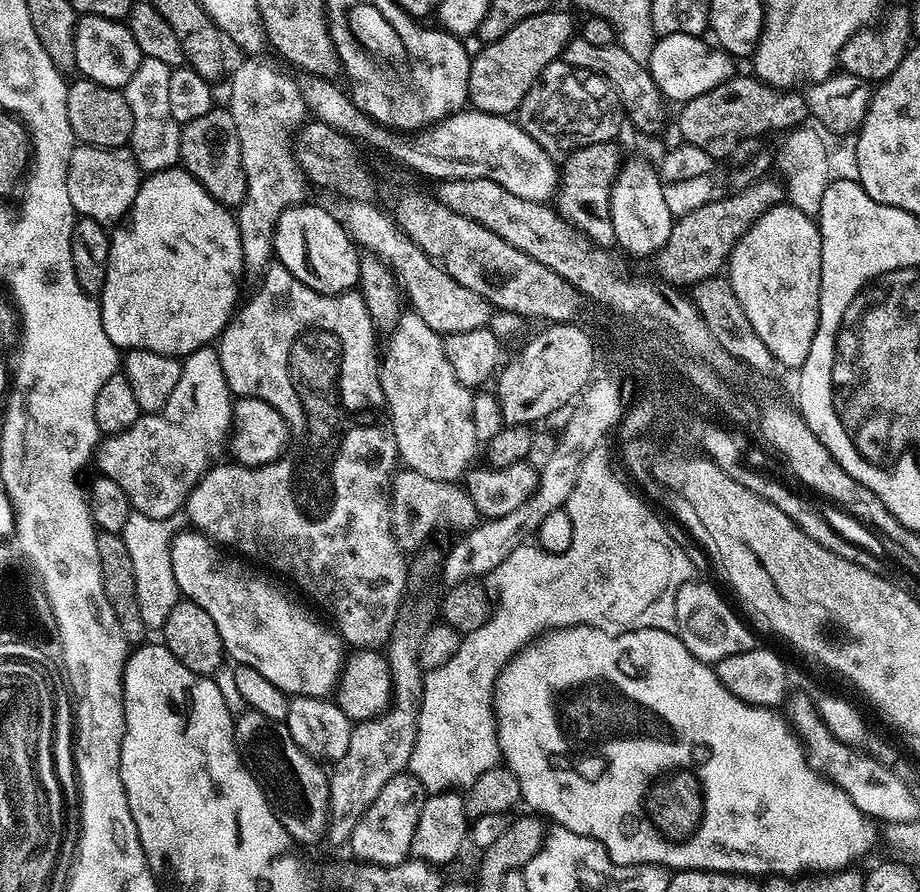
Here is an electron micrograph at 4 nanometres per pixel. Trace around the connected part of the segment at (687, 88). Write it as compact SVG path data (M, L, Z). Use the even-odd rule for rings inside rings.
M670 34L659 37L652 45L652 53L648 56L646 67L654 78L658 90L665 101L683 102L698 98L698 94L706 94L706 90L714 90L722 82L726 82L734 74L733 57L723 48L707 44L707 39L690 34Z

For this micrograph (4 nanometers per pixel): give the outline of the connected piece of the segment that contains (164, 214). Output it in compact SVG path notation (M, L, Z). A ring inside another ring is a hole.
M181 166L163 169L161 172L154 172L145 175L140 182L140 189L134 198L132 208L127 216L115 225L111 233L110 254L108 255L108 265L106 266L106 282L104 288L98 293L98 303L102 314L102 326L110 338L110 342L116 344L117 349L150 350L154 354L163 356L175 356L183 358L192 355L194 350L209 347L223 332L228 321L232 319L234 309L237 307L236 300L236 279L246 272L242 254L242 243L239 238L239 226L237 217L233 215L230 208L220 204L203 188L195 178Z

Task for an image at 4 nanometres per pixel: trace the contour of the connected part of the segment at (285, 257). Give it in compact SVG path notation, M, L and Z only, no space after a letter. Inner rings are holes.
M309 202L296 203L285 209L276 222L272 238L275 259L298 282L319 292L351 292L360 282L361 253L335 215Z

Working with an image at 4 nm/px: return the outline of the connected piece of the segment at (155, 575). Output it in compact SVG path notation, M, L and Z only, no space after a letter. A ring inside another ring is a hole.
M133 511L123 530L126 550L130 550L130 562L134 562L136 571L136 589L140 595L140 609L145 629L163 629L166 618L170 618L170 610L182 598L178 582L174 578L172 565L172 538L185 527L186 520L183 515L174 516L147 516Z

